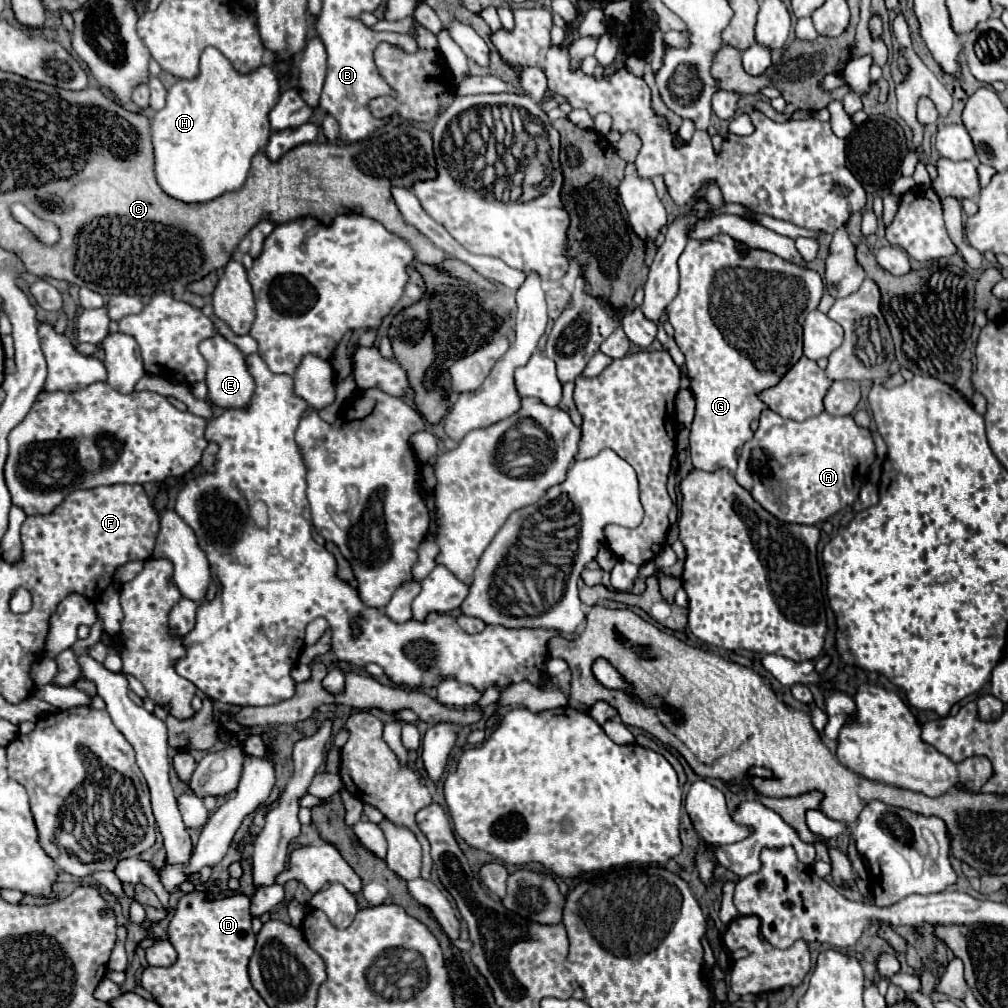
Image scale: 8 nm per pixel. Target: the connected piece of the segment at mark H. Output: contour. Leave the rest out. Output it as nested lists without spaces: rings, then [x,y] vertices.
[[[205,48],[199,76],[177,80],[167,92],[165,108],[151,120],[159,186],[181,202],[207,202],[223,192],[239,190],[251,158],[263,150],[271,136],[269,112],[279,94],[279,76],[271,66],[241,74],[223,54]]]

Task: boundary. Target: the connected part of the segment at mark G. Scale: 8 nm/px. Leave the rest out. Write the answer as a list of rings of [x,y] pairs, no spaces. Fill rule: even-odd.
[[[721,236],[723,242],[689,240],[679,256],[679,294],[667,306],[669,322],[675,328],[675,342],[685,354],[685,368],[691,380],[697,408],[691,424],[691,460],[693,466],[705,472],[737,468],[739,448],[751,438],[751,420],[767,408],[757,394],[763,388],[775,386],[781,376],[801,356],[801,324],[805,316],[817,308],[825,286],[823,278],[807,268],[789,264],[783,258],[751,248],[731,236]]]

